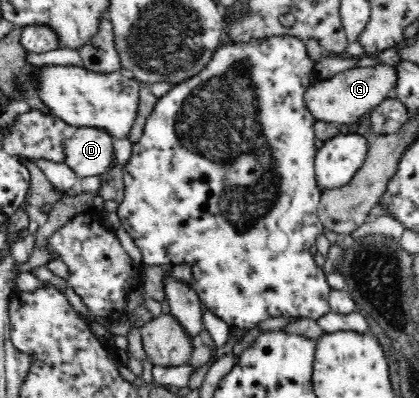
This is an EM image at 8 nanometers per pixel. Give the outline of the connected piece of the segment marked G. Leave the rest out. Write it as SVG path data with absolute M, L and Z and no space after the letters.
M379 63L374 67L356 67L354 69L348 69L341 73L333 73L332 77L315 77L308 85L308 89L304 91L304 106L308 109L308 112L312 113L312 116L318 121L327 121L336 123L354 123L356 119L362 119L364 113L368 113L381 101L388 98L390 89L396 87L396 69L394 66L388 64Z

